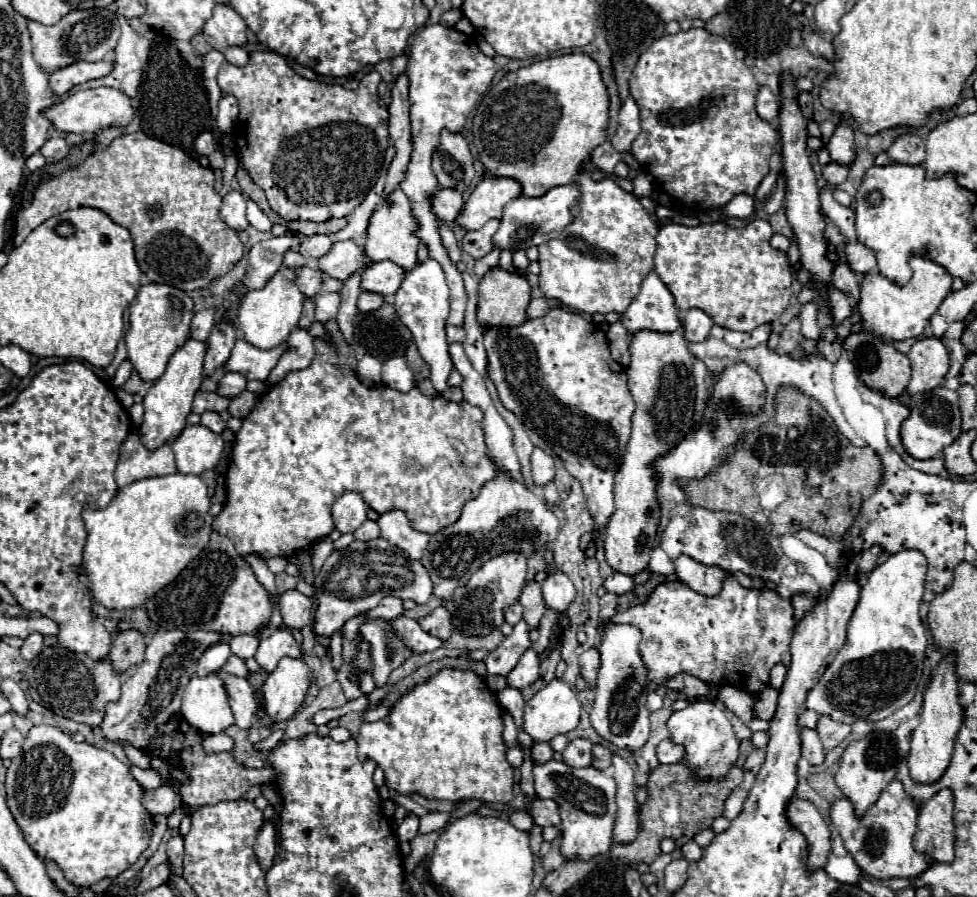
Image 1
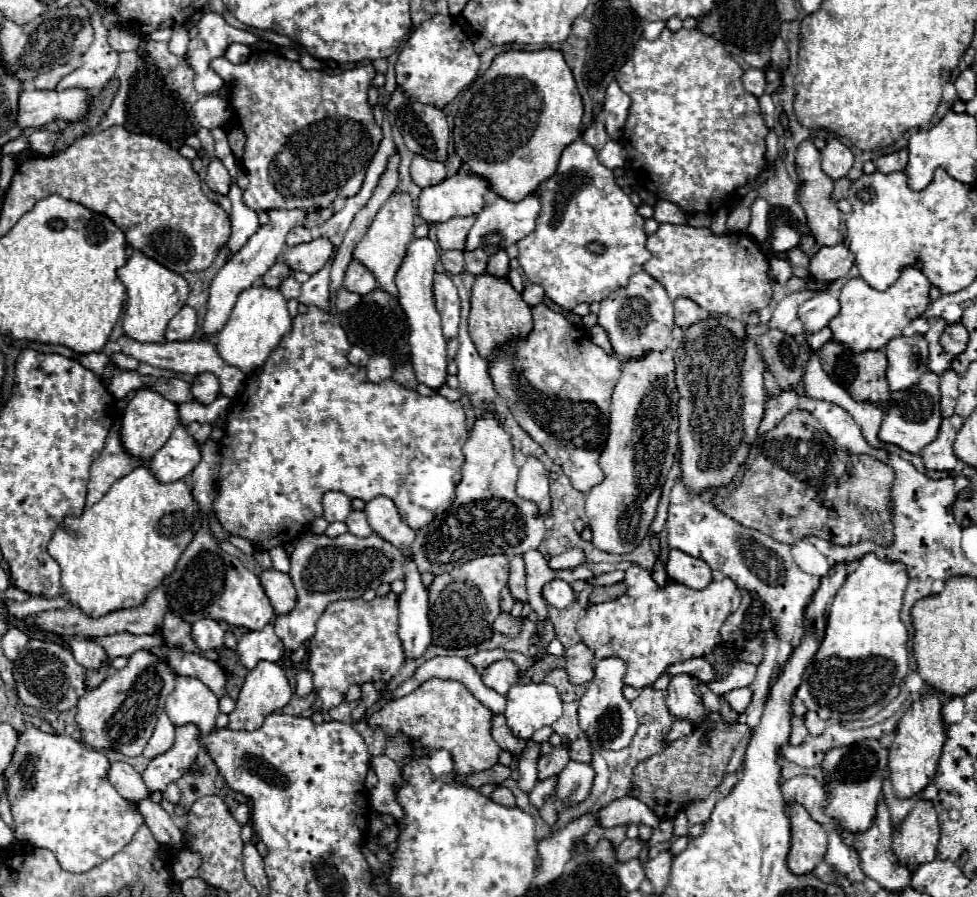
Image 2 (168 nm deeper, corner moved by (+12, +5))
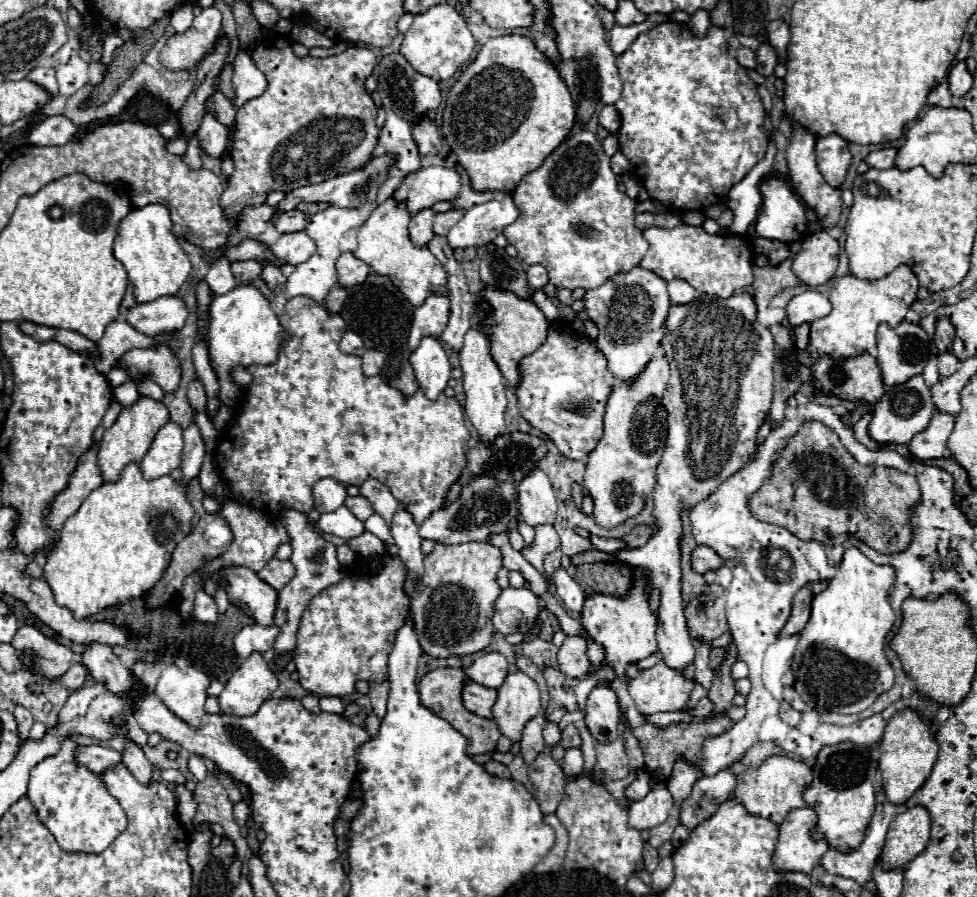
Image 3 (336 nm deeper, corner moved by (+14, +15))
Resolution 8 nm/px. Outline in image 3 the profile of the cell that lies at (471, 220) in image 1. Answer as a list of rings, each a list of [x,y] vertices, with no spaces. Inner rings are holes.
[[[429,166],[405,176],[395,188],[393,198],[397,202],[405,202],[409,214],[417,214],[423,208],[431,208],[435,202],[451,202],[459,194],[459,188],[461,180],[453,168]]]

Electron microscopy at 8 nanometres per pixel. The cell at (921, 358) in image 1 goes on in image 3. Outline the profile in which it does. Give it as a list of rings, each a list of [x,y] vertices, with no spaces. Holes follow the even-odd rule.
[[[901,322],[895,328],[889,328],[885,324],[877,330],[877,364],[883,376],[883,382],[889,386],[905,384],[905,380],[911,380],[913,376],[921,374],[925,368],[925,362],[929,358],[929,336],[919,324]]]

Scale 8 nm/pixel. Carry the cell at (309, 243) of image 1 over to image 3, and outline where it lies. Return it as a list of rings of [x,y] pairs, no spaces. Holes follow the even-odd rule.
[[[289,210],[289,212],[283,212],[277,216],[275,220],[275,228],[279,234],[287,234],[287,232],[299,232],[299,230],[305,230],[305,224],[307,224],[307,218],[303,212],[299,210]]]

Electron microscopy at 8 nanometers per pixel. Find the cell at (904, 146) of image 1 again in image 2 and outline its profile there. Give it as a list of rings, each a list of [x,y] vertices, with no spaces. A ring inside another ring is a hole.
[[[901,148],[893,154],[885,154],[879,156],[875,160],[875,166],[879,172],[897,172],[897,170],[905,170],[907,166],[907,148]]]

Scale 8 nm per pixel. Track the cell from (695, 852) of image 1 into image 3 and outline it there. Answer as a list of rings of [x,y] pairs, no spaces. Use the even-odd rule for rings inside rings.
[[[679,756],[679,758],[675,760],[675,766],[673,766],[671,778],[669,778],[669,782],[667,782],[667,788],[669,788],[669,792],[673,794],[677,808],[679,808],[681,802],[689,796],[693,784],[695,784],[697,778],[699,778],[697,774],[699,774],[697,766],[691,764],[689,760],[685,760],[683,756]]]

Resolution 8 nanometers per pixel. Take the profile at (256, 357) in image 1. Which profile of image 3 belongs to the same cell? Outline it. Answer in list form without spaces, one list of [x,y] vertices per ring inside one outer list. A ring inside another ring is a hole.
[[[121,308],[117,320],[113,324],[107,326],[103,338],[97,342],[97,352],[99,356],[93,358],[95,368],[101,374],[107,374],[111,370],[111,366],[131,348],[149,348],[161,342],[167,342],[171,338],[171,334],[161,334],[155,338],[149,338],[141,332],[137,332],[135,328],[131,328],[127,324],[127,310]]]

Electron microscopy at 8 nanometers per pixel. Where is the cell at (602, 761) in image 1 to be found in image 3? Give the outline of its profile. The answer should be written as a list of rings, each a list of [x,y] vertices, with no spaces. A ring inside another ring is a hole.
[[[573,724],[565,726],[563,732],[561,732],[561,742],[559,742],[563,748],[579,748],[581,746],[581,736],[577,732],[577,728]]]

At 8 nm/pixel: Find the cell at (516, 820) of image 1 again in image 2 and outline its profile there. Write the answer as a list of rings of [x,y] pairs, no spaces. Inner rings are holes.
[[[497,786],[495,788],[495,792],[491,794],[491,800],[497,802],[499,806],[515,806],[515,798],[513,798],[511,790],[507,790],[503,786]]]

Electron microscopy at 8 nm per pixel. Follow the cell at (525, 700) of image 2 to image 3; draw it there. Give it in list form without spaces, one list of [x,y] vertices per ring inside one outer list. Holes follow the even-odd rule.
[[[521,670],[509,672],[493,706],[493,720],[499,732],[511,742],[519,742],[525,724],[539,712],[541,694],[537,684]]]

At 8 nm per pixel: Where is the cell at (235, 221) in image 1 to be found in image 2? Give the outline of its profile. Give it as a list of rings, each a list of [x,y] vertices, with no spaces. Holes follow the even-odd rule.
[[[213,160],[207,168],[207,178],[205,178],[207,186],[219,194],[219,196],[227,196],[229,194],[229,186],[231,186],[231,178],[225,170],[225,166],[221,164],[221,160]]]

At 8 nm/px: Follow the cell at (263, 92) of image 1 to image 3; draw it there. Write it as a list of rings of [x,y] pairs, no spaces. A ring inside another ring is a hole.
[[[273,40],[259,44],[251,52],[251,56],[257,68],[267,78],[267,90],[237,108],[237,132],[231,150],[235,172],[227,180],[227,188],[221,196],[221,208],[225,212],[225,218],[233,226],[243,208],[261,206],[267,200],[267,194],[273,190],[291,192],[299,186],[317,184],[327,178],[361,168],[373,156],[379,136],[379,130],[375,126],[377,106],[363,86],[365,78],[371,76],[377,62],[375,54],[369,48],[347,48],[345,52],[327,58],[297,58],[291,50],[291,44],[287,44],[285,40]]]

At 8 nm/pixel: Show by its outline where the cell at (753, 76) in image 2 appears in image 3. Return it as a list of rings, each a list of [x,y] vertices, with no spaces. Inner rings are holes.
[[[739,46],[735,50],[735,58],[737,62],[743,66],[743,68],[755,68],[755,54],[751,48],[745,48],[745,46]]]

